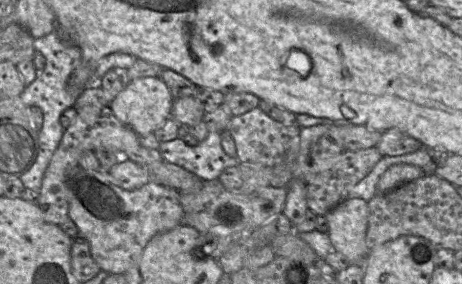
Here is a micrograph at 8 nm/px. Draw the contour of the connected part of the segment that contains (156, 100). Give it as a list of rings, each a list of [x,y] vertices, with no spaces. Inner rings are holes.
[[[145,77],[130,81],[109,107],[120,122],[144,136],[170,117],[173,100],[160,77]]]

